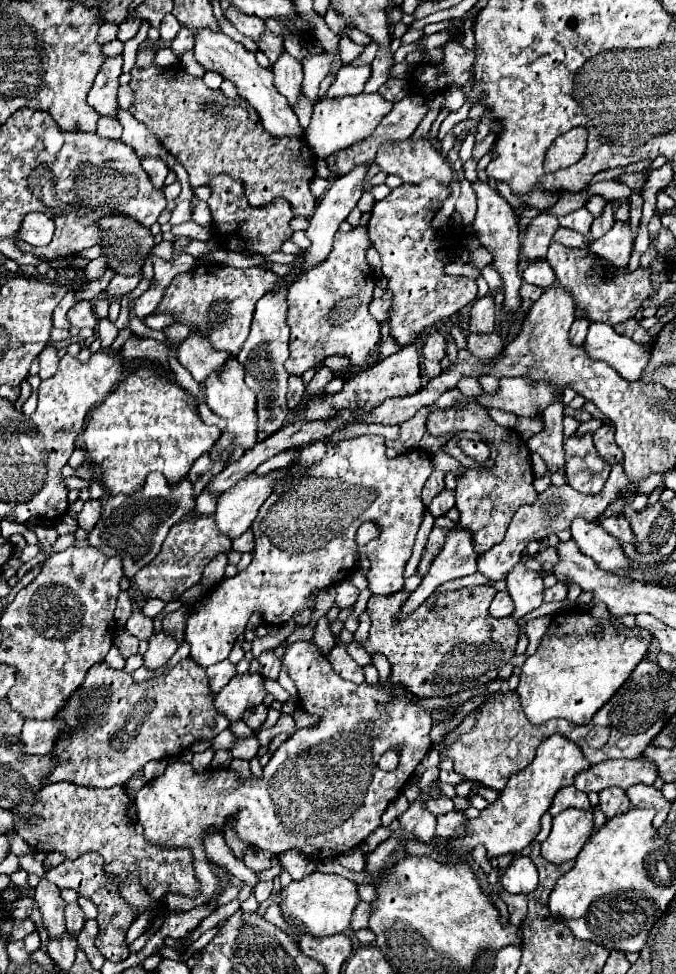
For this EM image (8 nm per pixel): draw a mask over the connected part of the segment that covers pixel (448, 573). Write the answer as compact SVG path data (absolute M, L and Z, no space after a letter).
M462 528L450 530L450 534L446 538L446 546L432 562L422 584L416 588L416 592L412 592L408 602L402 606L402 614L414 612L442 582L474 574L476 560L478 560L478 556L474 552L470 532L466 532Z

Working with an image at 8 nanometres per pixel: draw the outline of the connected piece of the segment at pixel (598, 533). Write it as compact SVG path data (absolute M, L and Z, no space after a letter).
M578 516L572 520L570 530L572 530L572 540L578 544L580 552L590 556L604 572L612 574L620 568L626 568L626 570L632 568L620 542L608 532L604 532L604 528L600 528L598 524L582 520Z

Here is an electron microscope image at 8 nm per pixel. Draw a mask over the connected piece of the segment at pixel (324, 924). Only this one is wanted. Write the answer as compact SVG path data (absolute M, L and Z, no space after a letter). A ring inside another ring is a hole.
M314 872L310 876L306 876L300 882L290 882L290 886L286 886L282 890L282 916L284 918L298 918L306 930L316 936L316 938L324 938L324 936L334 936L338 932L344 932L350 928L350 920L352 920L352 912L360 902L358 896L358 886L342 876L336 874L322 874L322 872Z

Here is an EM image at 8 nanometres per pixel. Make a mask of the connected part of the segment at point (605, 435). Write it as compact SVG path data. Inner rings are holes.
M602 426L600 430L594 432L594 444L598 454L608 462L608 464L622 464L622 450L614 442L614 430L608 430L610 426Z

